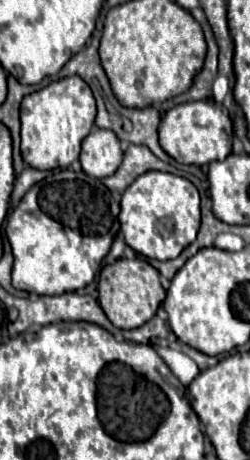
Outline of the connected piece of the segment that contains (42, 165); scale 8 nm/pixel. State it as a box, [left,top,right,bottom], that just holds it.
[21,75,95,169]

